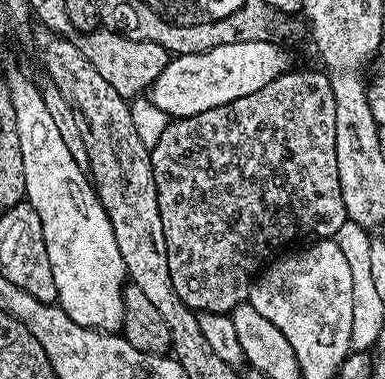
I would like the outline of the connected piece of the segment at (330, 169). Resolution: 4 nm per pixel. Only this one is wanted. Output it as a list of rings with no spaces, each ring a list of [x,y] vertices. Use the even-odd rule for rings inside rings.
[[[293,68],[293,69],[291,69],[291,70],[289,70],[289,71],[287,71],[287,72],[286,72],[286,73],[284,73],[284,74],[283,74],[283,75],[281,75],[281,77],[278,77],[278,78],[277,78],[277,80],[273,80],[273,81],[270,81],[270,82],[269,82],[269,84],[265,84],[265,86],[264,86],[264,88],[261,88],[261,90],[260,90],[260,91],[258,91],[258,92],[255,92],[255,93],[250,93],[250,94],[249,94],[249,96],[245,96],[245,97],[242,97],[242,98],[240,98],[240,99],[238,99],[238,100],[233,100],[233,101],[230,101],[230,102],[229,102],[229,104],[225,104],[225,105],[221,105],[221,106],[218,106],[218,107],[217,107],[217,108],[209,108],[209,112],[201,112],[201,113],[200,113],[200,114],[198,114],[198,115],[197,115],[197,116],[193,116],[193,117],[192,117],[192,118],[177,118],[177,119],[174,119],[174,120],[171,120],[171,121],[168,121],[168,123],[167,123],[167,127],[166,127],[166,128],[165,128],[165,132],[161,132],[161,140],[157,140],[157,144],[156,144],[156,145],[155,145],[155,146],[153,146],[153,147],[150,147],[150,152],[151,152],[151,168],[152,168],[152,172],[153,172],[153,176],[154,176],[154,182],[155,182],[155,188],[156,188],[156,192],[157,192],[157,204],[158,204],[158,206],[159,206],[159,214],[161,214],[161,225],[162,225],[162,226],[163,226],[163,236],[165,236],[165,245],[166,245],[166,246],[167,246],[167,259],[168,259],[168,265],[169,265],[169,276],[170,276],[170,279],[171,279],[171,281],[172,281],[172,283],[173,283],[173,288],[174,288],[174,291],[175,291],[175,292],[177,292],[177,296],[178,296],[178,298],[179,298],[179,299],[181,299],[181,300],[182,300],[182,302],[183,302],[183,303],[185,303],[185,305],[186,305],[186,306],[187,306],[187,307],[189,307],[189,308],[190,308],[190,309],[191,309],[191,310],[192,310],[192,311],[194,311],[194,312],[196,312],[196,313],[199,313],[199,314],[200,314],[200,313],[208,313],[208,314],[225,314],[225,313],[230,313],[230,312],[231,312],[231,311],[233,311],[233,310],[234,310],[234,309],[235,309],[235,308],[236,308],[236,307],[238,307],[238,306],[240,306],[240,305],[242,305],[242,304],[243,304],[243,303],[244,303],[244,302],[245,302],[245,301],[246,301],[246,300],[247,300],[247,299],[248,299],[248,298],[249,298],[249,297],[250,297],[250,290],[251,290],[251,285],[252,285],[252,283],[253,283],[253,282],[254,282],[254,278],[255,278],[255,277],[256,277],[256,276],[257,276],[257,275],[258,275],[258,274],[259,274],[259,273],[260,273],[260,270],[261,270],[261,269],[262,269],[262,268],[263,268],[263,267],[264,267],[264,266],[265,266],[265,265],[266,265],[266,264],[267,264],[267,263],[268,263],[268,261],[270,261],[270,260],[271,260],[271,259],[272,259],[272,258],[273,258],[273,257],[274,257],[274,256],[275,256],[275,255],[276,255],[276,254],[277,254],[277,253],[278,253],[278,252],[279,252],[279,251],[282,251],[282,250],[283,250],[283,249],[284,249],[284,248],[285,248],[285,247],[283,247],[283,246],[285,246],[285,245],[287,245],[287,244],[289,244],[289,243],[291,243],[291,242],[292,242],[292,241],[293,241],[293,240],[295,240],[295,239],[297,239],[297,238],[305,238],[305,237],[307,237],[307,236],[309,236],[309,237],[308,237],[308,238],[316,238],[316,239],[319,239],[319,240],[327,240],[327,239],[330,239],[330,238],[331,238],[331,237],[334,237],[334,234],[335,234],[335,233],[337,233],[337,232],[338,232],[338,231],[339,231],[339,230],[340,230],[340,228],[341,228],[341,225],[342,225],[342,224],[344,224],[344,223],[345,223],[345,221],[347,221],[347,219],[348,219],[348,217],[347,217],[347,213],[346,213],[346,212],[345,212],[345,204],[344,204],[344,201],[343,201],[343,199],[342,199],[342,195],[341,195],[341,184],[340,184],[340,172],[338,172],[338,170],[337,170],[337,154],[336,154],[336,142],[337,142],[337,134],[336,134],[336,104],[335,104],[335,103],[334,103],[334,99],[333,99],[333,90],[332,90],[332,84],[331,84],[331,79],[330,79],[330,75],[329,75],[329,74],[327,74],[327,73],[325,73],[325,72],[324,72],[324,71],[321,71],[321,70],[320,70],[320,72],[319,72],[319,71],[317,71],[317,70],[298,70],[298,68]],[[283,162],[285,162],[285,164],[287,164],[287,170],[277,170],[277,168],[281,168],[281,166],[283,166]]]

